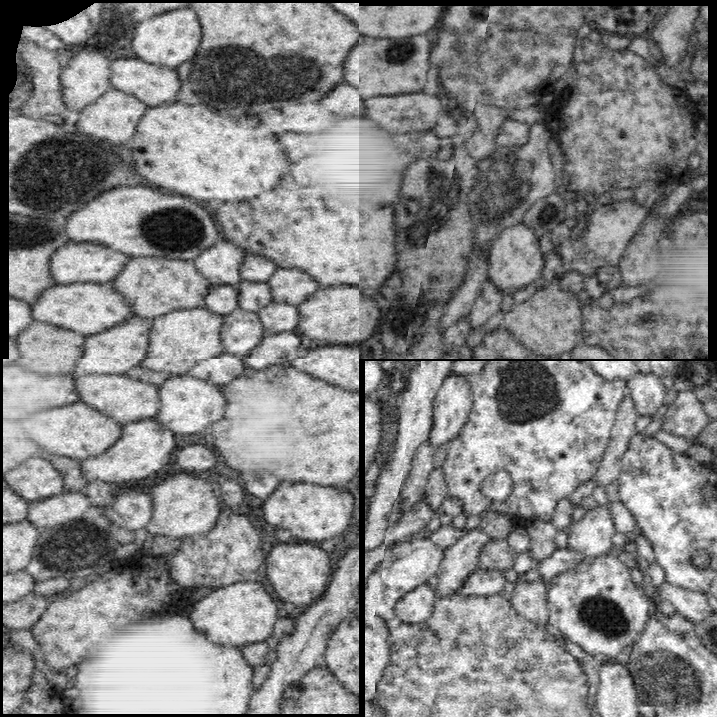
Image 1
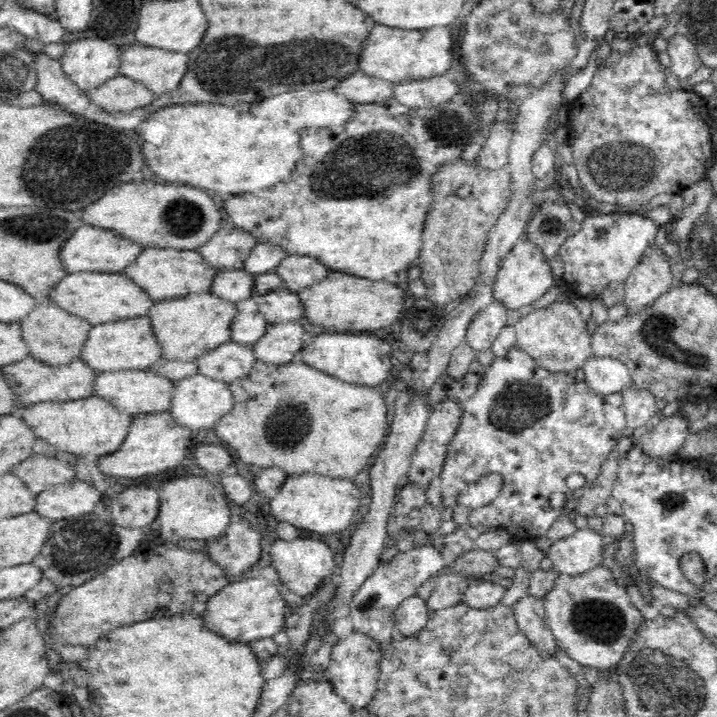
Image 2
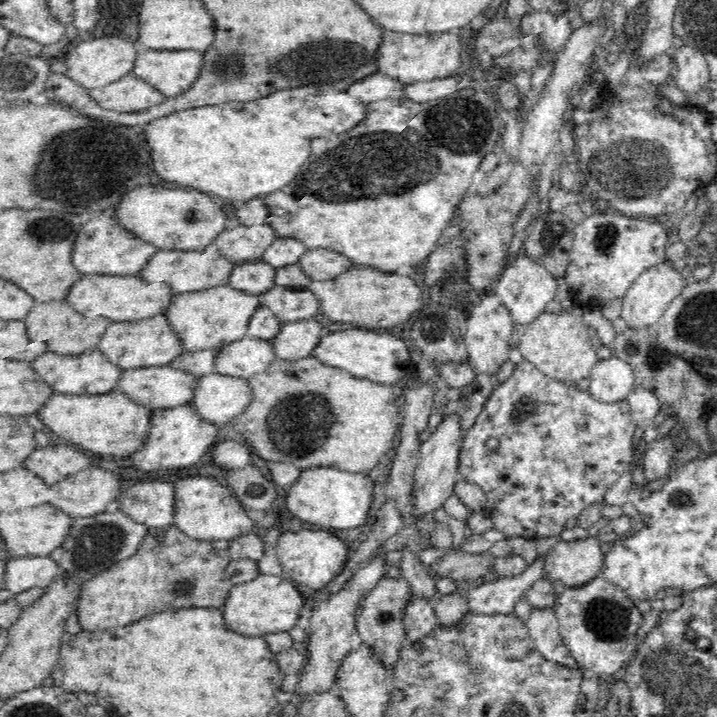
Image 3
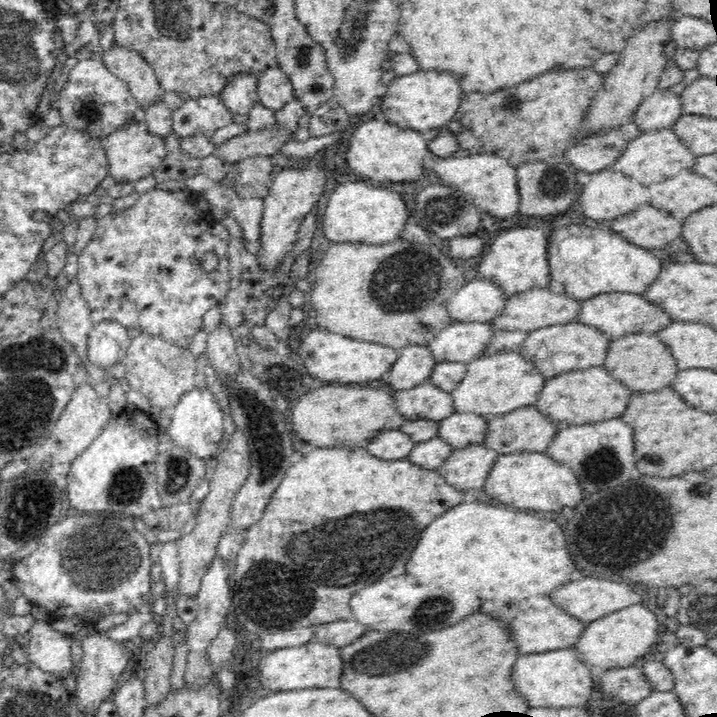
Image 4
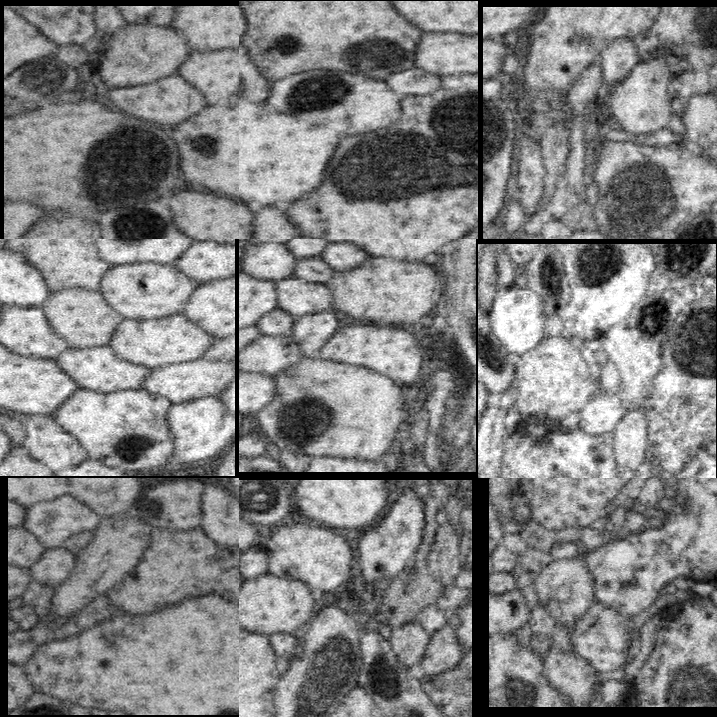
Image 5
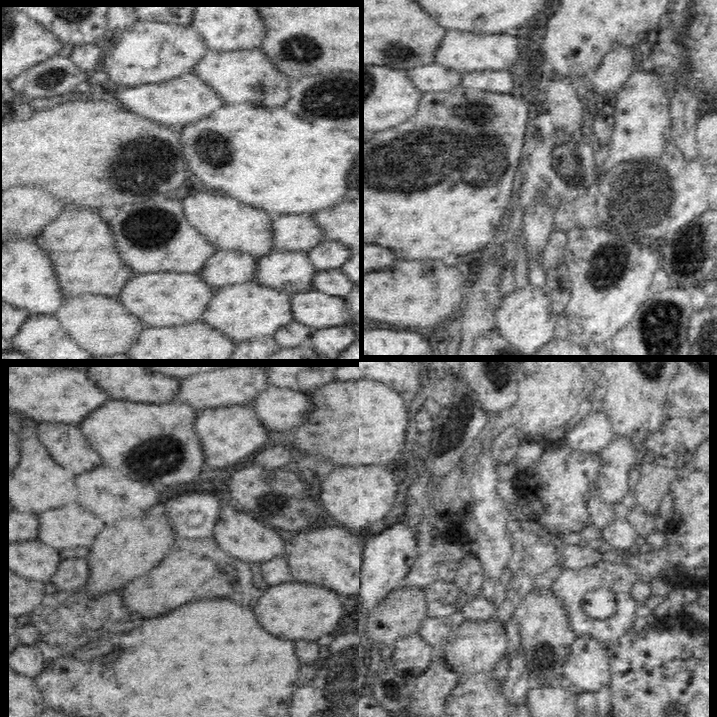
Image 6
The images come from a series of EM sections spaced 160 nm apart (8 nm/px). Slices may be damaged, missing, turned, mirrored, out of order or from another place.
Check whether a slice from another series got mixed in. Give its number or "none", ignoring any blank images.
none

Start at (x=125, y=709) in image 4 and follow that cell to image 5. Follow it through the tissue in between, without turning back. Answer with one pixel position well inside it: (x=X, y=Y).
(x=617, y=61)

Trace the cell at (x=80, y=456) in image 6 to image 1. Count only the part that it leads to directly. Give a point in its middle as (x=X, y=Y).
(x=37, y=479)

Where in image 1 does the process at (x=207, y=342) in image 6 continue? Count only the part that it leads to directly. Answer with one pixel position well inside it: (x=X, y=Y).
(x=118, y=354)

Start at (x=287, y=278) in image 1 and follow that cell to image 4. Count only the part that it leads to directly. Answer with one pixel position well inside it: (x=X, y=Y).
(x=391, y=444)

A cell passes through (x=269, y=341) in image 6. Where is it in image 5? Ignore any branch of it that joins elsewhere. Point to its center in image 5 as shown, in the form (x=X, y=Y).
(x=228, y=348)

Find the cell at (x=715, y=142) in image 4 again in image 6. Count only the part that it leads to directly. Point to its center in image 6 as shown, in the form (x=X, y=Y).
(x=37, y=560)

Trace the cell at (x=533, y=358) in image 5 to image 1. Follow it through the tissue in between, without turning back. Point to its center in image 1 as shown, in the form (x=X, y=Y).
(x=550, y=324)

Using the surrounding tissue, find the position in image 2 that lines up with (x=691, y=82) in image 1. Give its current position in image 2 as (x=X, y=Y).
(x=699, y=83)

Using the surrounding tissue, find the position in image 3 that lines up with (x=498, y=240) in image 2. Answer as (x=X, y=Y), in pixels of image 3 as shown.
(x=504, y=237)

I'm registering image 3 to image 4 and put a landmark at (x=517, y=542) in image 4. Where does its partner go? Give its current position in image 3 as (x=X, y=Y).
(x=209, y=160)

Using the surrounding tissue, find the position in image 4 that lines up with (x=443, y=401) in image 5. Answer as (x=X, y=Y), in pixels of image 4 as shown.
(x=263, y=314)

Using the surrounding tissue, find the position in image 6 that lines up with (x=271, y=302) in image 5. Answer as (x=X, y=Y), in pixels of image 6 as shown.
(x=276, y=315)

